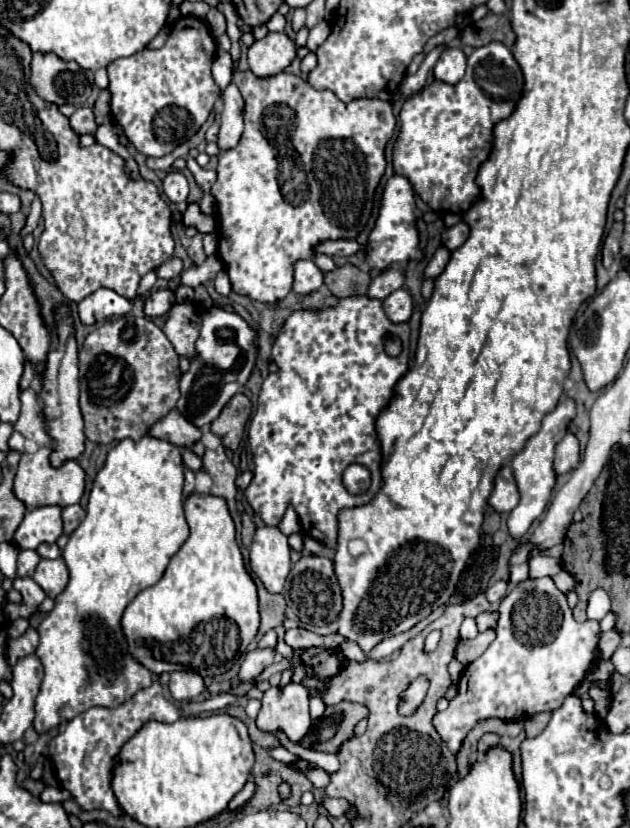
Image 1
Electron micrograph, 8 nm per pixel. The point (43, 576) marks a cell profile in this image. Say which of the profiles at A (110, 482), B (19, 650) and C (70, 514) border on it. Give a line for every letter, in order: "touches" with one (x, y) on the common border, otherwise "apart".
A: touches (68, 576)
B: apart
C: apart

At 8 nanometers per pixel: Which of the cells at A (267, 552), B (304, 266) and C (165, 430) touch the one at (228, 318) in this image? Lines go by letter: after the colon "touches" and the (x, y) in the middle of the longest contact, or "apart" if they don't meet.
A: apart
B: apart
C: touches (188, 419)

